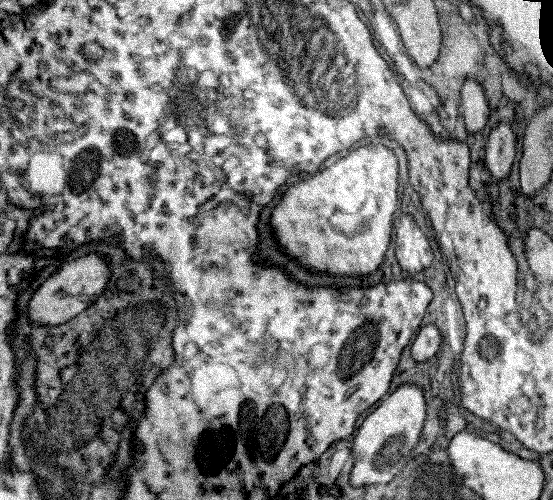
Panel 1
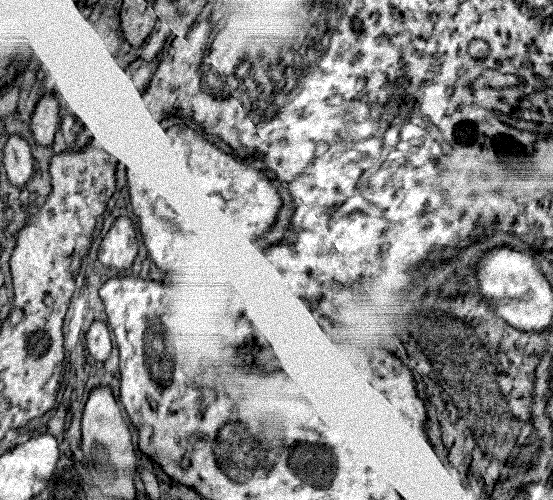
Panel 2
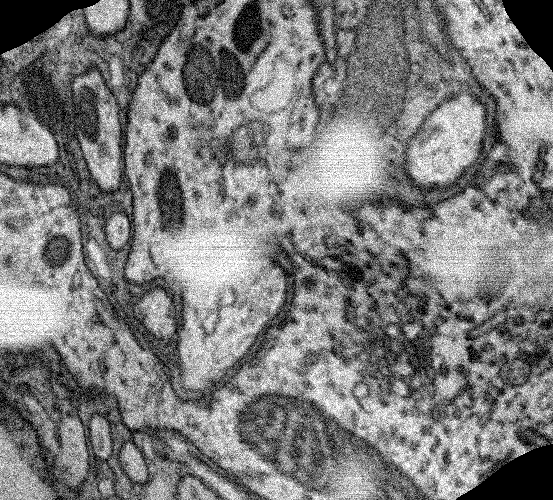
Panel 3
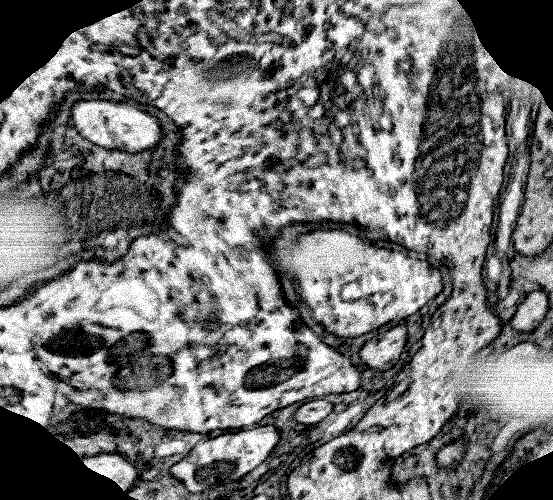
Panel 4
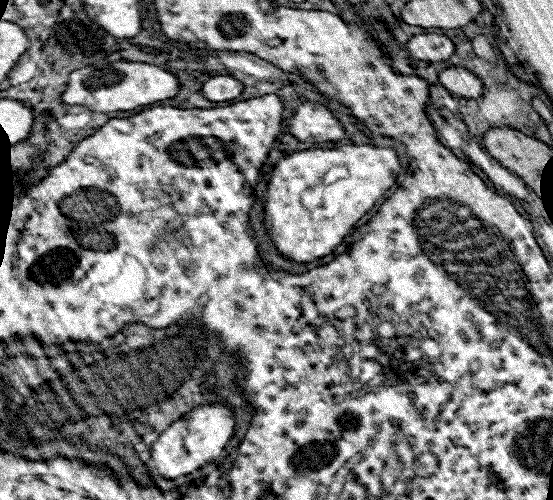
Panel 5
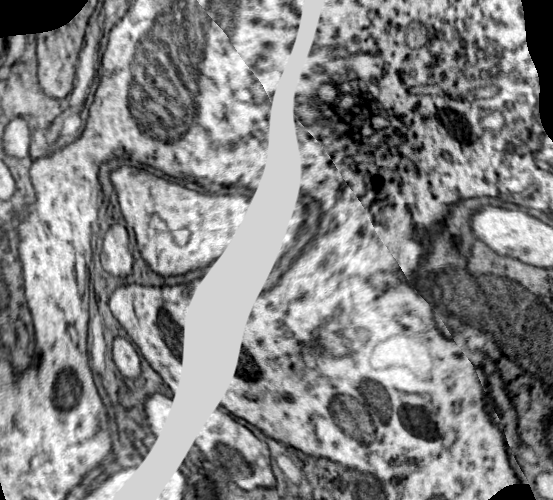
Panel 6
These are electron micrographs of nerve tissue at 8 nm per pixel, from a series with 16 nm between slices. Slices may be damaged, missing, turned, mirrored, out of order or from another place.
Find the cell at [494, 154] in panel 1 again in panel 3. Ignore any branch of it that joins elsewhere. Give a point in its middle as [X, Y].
[101, 443]

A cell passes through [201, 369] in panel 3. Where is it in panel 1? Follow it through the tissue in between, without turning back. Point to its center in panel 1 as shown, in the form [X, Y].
[301, 224]

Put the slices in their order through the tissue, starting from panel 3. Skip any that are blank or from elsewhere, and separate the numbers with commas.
3, 6, 4, 5, 2, 1

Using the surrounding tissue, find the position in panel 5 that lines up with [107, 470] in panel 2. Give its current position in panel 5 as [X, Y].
[93, 83]

